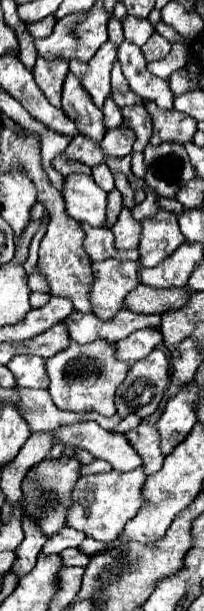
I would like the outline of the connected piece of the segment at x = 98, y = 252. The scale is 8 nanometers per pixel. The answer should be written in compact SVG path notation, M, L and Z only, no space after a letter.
M80 223L84 233L84 247L92 261L103 261L110 258L120 260L140 259L138 249L122 251L114 248L114 235L110 229L94 228L86 223Z

